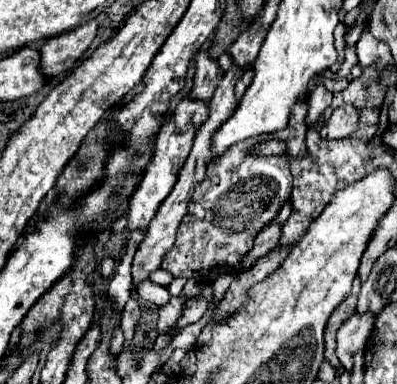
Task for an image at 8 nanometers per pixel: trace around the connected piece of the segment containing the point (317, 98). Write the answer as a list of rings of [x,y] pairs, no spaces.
[[[315,85],[309,91],[309,113],[307,113],[307,127],[313,127],[317,119],[323,115],[323,111],[331,105],[333,93],[327,91],[323,85]]]

